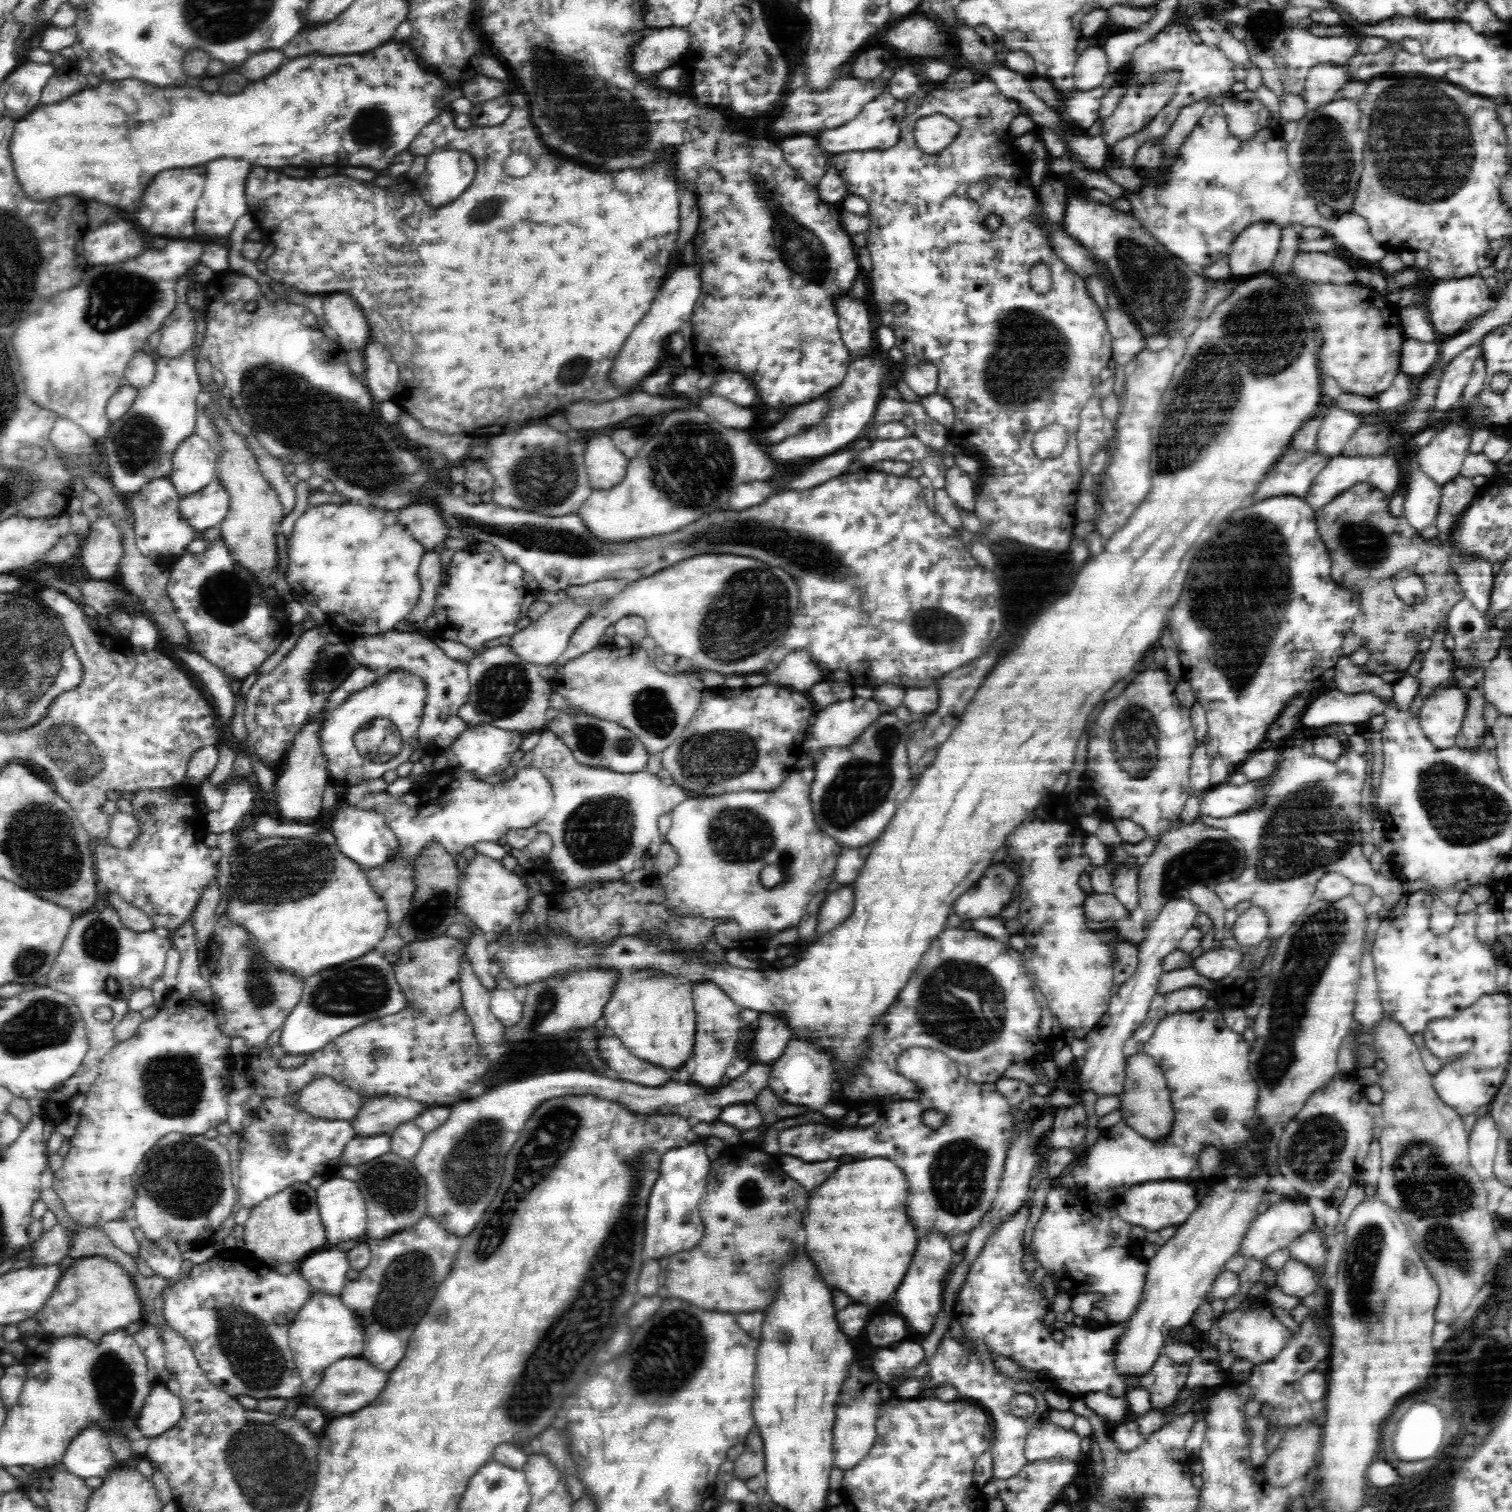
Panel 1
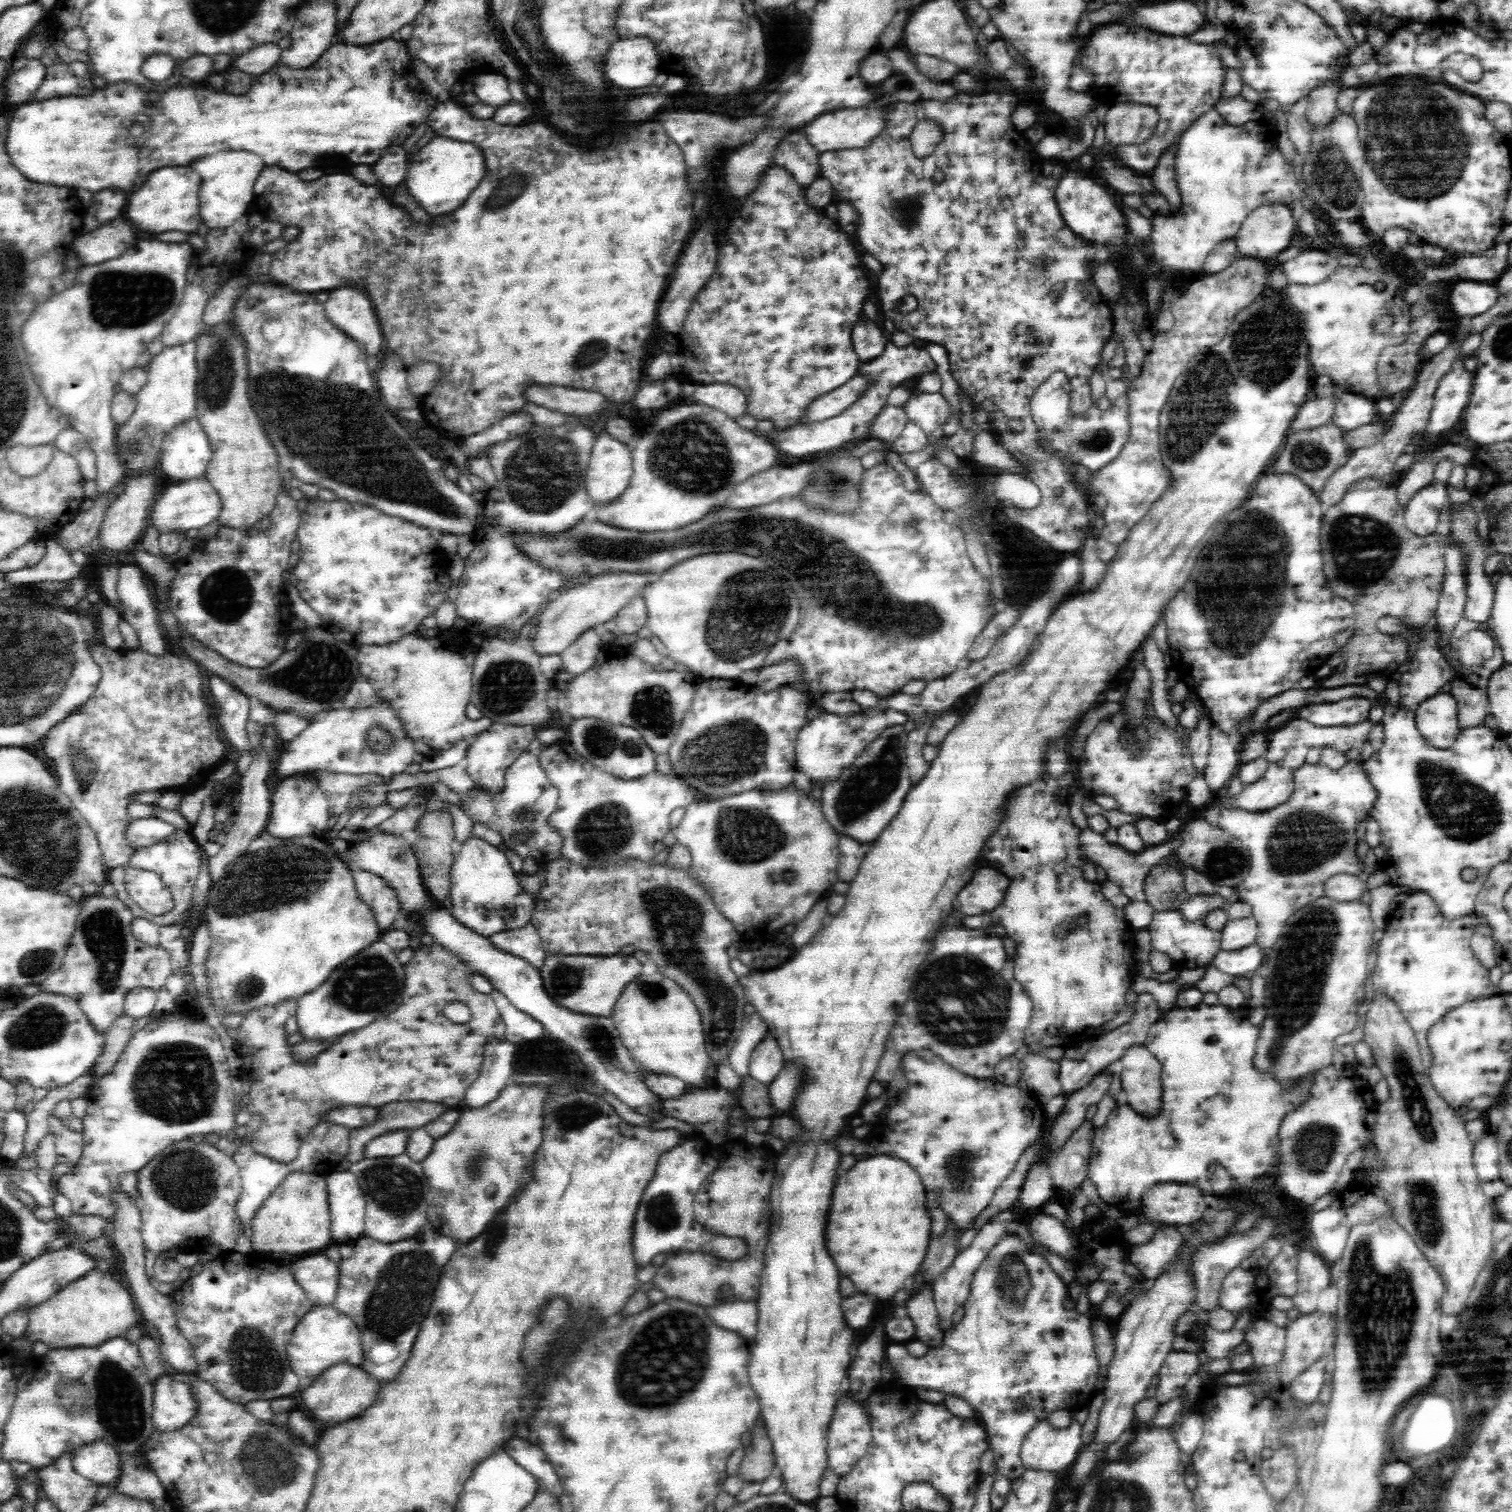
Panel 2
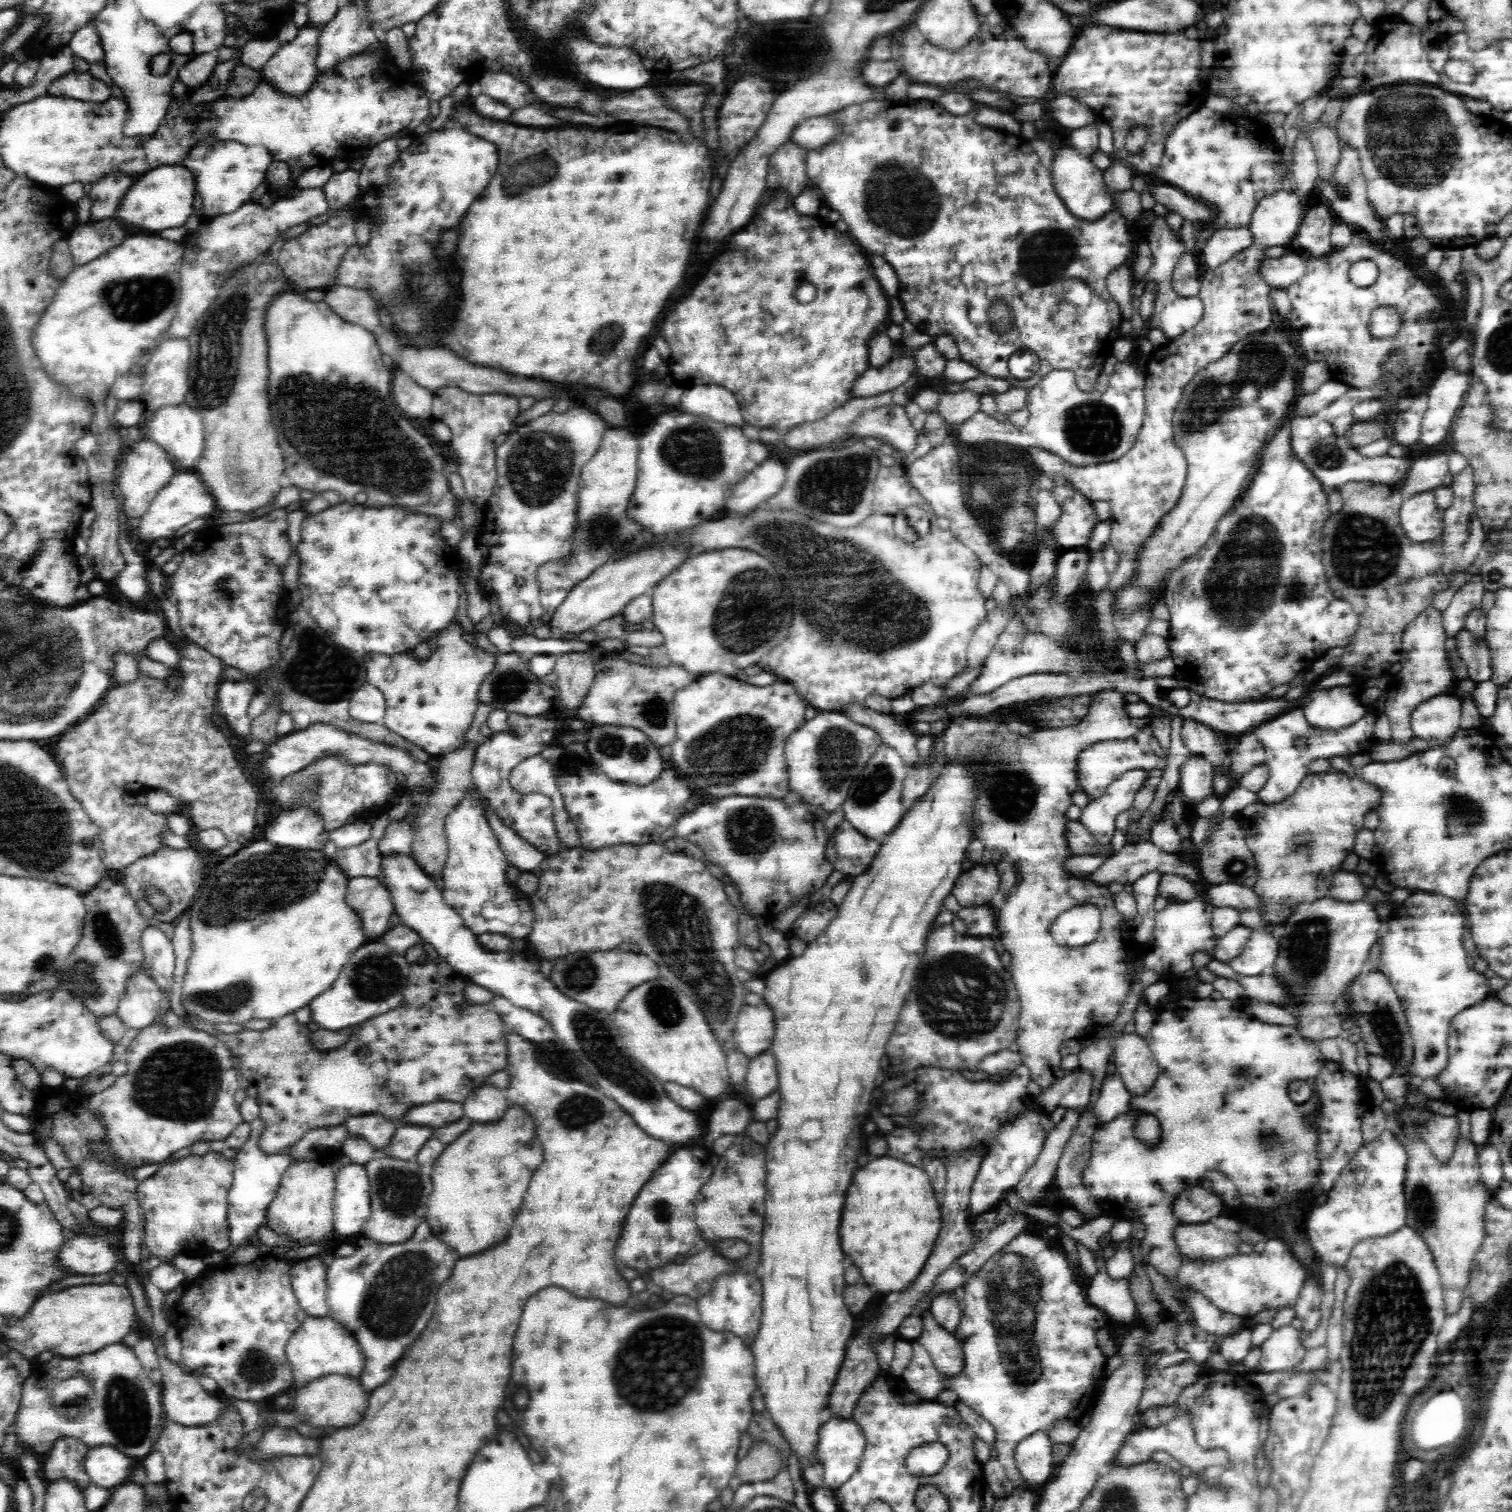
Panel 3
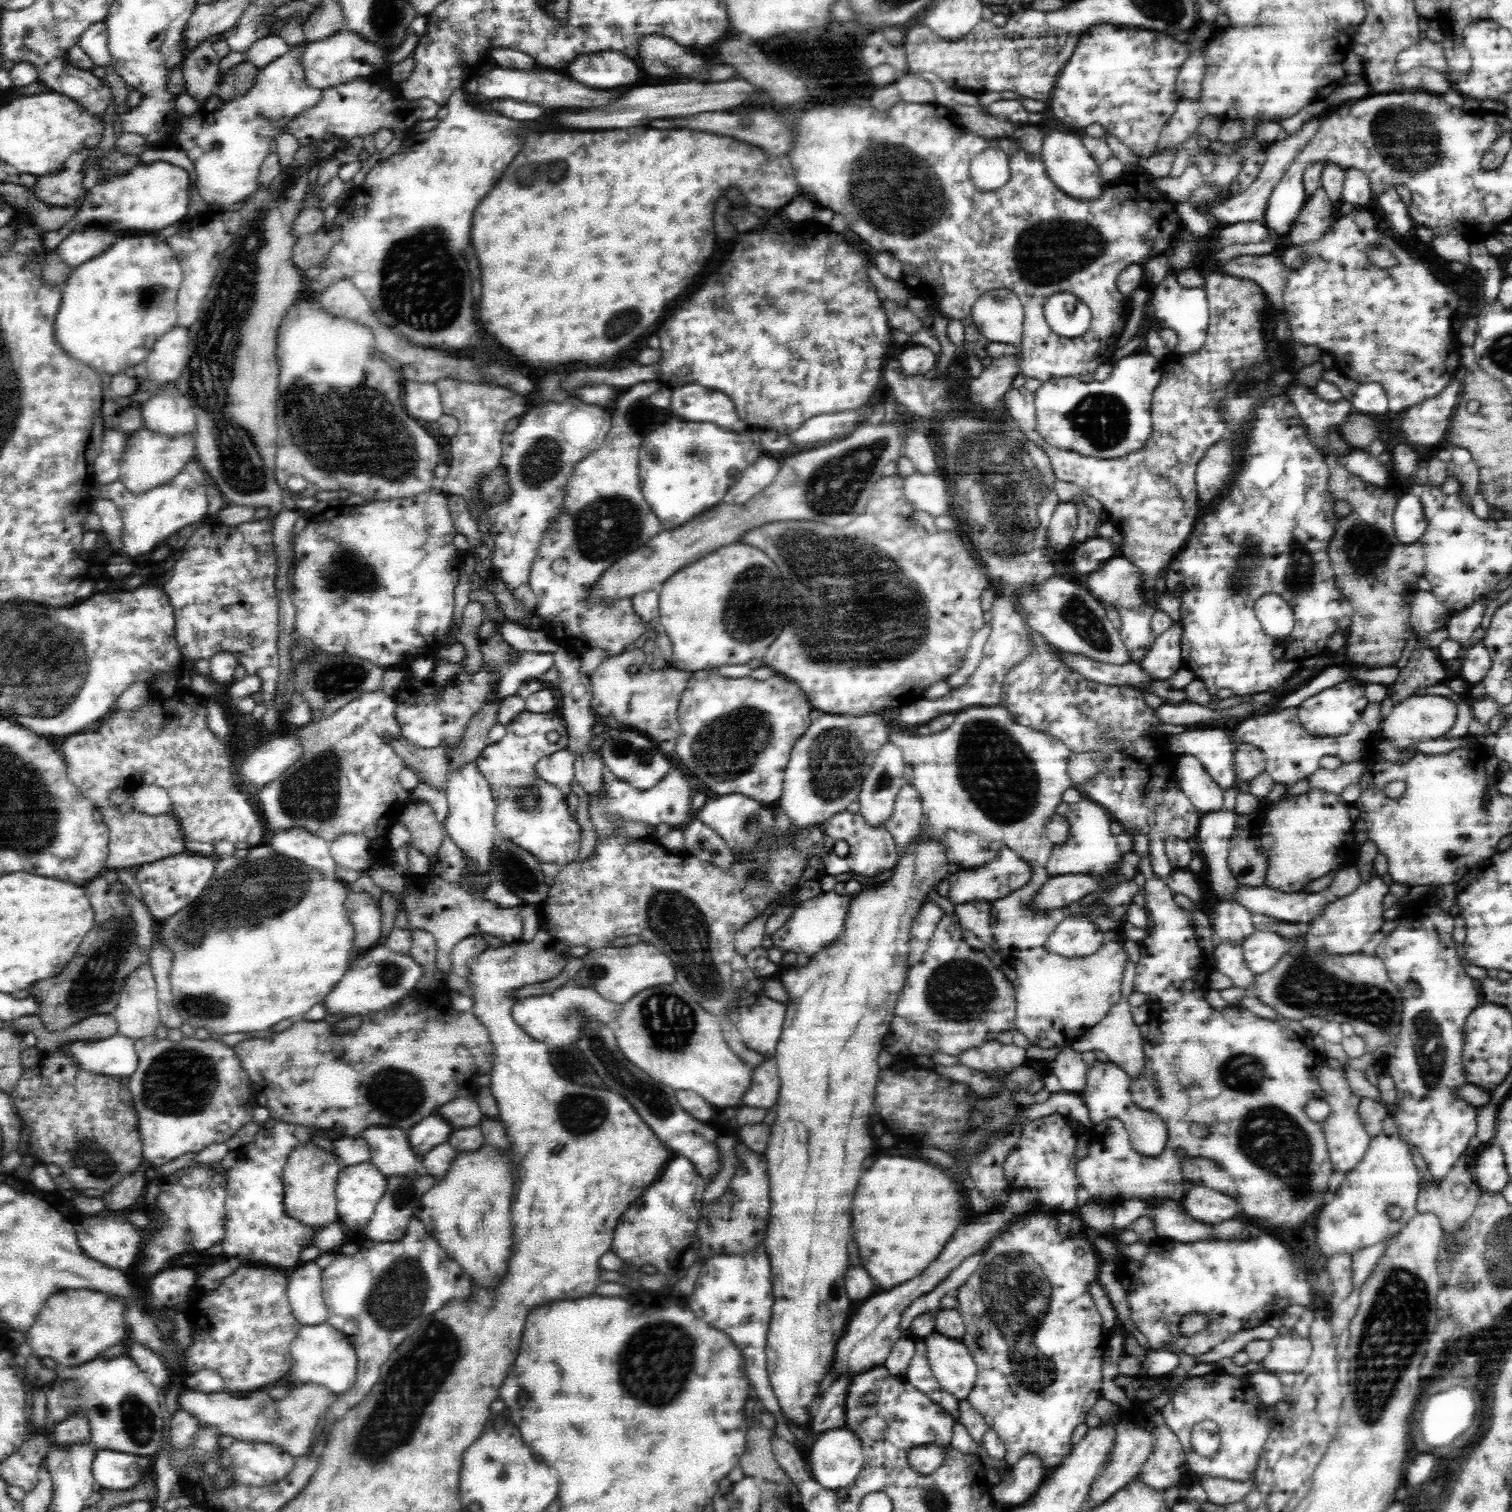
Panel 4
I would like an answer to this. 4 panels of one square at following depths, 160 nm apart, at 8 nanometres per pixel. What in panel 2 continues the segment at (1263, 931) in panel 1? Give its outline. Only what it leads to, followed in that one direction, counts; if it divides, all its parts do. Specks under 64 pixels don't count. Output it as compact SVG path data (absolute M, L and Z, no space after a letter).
M1254 915L1236 920L1227 920L1221 928L1221 945L1222 950L1238 950L1255 944L1258 934L1258 923Z

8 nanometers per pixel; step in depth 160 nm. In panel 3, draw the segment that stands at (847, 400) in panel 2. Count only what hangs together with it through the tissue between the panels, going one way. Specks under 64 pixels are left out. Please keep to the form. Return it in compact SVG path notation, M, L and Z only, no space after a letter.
M910 355L892 357L892 360L881 368L868 368L858 377L852 388L852 398L866 398L894 390L902 382L912 379L914 359Z

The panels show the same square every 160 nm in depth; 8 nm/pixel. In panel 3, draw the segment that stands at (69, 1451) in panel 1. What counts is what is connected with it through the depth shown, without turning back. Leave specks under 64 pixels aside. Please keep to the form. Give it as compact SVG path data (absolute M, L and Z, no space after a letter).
M98 1446L88 1448L84 1468L96 1486L112 1490L131 1479L135 1460L114 1447Z

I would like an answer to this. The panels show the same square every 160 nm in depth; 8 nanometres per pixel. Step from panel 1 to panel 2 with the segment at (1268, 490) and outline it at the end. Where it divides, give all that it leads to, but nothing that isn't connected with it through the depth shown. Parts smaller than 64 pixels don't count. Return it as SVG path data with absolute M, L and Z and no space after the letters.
M1330 421L1327 425L1311 431L1290 432L1272 465L1279 476L1282 476L1281 474L1296 476L1318 495L1332 472L1338 470L1348 460L1350 454L1352 454L1352 450L1344 444L1342 431L1336 425L1332 425L1332 421Z

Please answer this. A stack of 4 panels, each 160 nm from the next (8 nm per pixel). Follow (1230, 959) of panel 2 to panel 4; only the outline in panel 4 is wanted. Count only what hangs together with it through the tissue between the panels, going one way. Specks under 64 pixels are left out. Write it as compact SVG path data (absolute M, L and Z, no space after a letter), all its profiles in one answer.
M1252 931L1242 945L1243 959L1253 975L1271 970L1284 955L1284 938L1266 931Z

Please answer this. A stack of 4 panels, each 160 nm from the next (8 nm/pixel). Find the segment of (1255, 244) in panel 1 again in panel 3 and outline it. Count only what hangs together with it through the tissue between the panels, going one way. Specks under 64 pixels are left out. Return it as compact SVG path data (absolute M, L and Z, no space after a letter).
M1282 189L1266 195L1254 208L1249 221L1253 244L1268 248L1292 245L1303 217L1300 194Z

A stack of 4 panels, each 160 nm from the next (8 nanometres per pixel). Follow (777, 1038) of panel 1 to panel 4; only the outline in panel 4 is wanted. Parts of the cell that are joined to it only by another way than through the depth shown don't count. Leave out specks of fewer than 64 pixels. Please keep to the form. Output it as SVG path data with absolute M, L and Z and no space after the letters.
M768 1057L753 1069L749 1089L742 1097L742 1105L755 1109L769 1109L776 1104L779 1088L776 1059Z

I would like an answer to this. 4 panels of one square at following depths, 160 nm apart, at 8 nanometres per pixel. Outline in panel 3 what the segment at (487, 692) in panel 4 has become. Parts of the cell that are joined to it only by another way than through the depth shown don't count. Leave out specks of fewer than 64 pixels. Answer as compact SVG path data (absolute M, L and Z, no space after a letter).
M452 622L447 629L443 629L437 648L432 650L426 659L418 659L414 655L414 649L400 654L370 653L364 656L365 682L378 688L385 699L383 726L394 731L394 734L398 734L419 750L436 758L463 748L464 734L472 726L475 713L480 706L477 700L477 689L486 674L494 668L494 654L487 652L476 641L470 643L463 639L462 631L462 626Z

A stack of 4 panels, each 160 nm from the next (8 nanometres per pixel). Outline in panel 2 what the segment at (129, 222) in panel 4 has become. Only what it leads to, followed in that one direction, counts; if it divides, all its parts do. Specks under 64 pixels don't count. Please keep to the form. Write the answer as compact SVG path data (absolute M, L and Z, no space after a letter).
M174 166L174 168L162 168L154 170L146 184L134 194L128 196L128 206L126 206L126 220L134 222L136 228L144 232L194 232L201 225L199 216L199 190L201 187L201 177L190 166Z

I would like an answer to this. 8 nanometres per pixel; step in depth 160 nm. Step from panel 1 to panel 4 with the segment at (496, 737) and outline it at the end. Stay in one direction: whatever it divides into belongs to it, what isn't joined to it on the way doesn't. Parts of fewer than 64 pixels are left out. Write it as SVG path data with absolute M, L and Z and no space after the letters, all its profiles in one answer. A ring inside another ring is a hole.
M525 710L505 727L502 740L486 746L476 760L478 770L489 782L496 801L494 823L499 836L529 851L539 862L568 865L578 856L579 824L567 812L566 796L554 785L538 778L536 764L543 757L563 750L569 741L565 723L554 714L530 713ZM558 732L560 740L550 744L546 734Z

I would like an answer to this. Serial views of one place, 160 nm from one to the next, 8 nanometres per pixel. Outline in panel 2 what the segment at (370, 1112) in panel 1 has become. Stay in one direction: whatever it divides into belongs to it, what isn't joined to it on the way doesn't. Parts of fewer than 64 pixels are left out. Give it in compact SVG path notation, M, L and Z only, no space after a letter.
M394 1101L376 1108L374 1122L366 1126L352 1128L349 1138L349 1151L345 1159L349 1164L363 1160L364 1146L374 1138L390 1131L406 1128L420 1128L426 1122L440 1117L446 1107L435 1102Z

